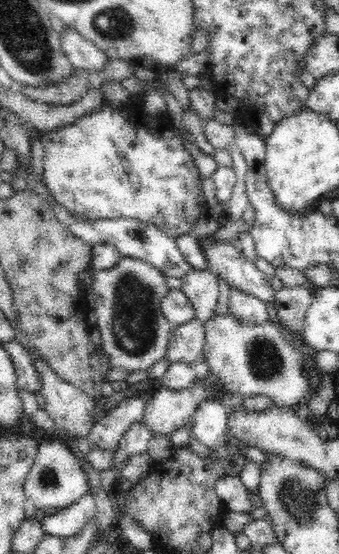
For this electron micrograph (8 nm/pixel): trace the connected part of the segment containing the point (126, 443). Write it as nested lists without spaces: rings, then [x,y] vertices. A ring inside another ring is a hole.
[[[135,422],[135,424],[127,430],[127,434],[121,439],[119,449],[114,455],[111,469],[123,470],[133,456],[146,452],[150,438],[153,436],[151,430],[145,425],[145,422]]]

